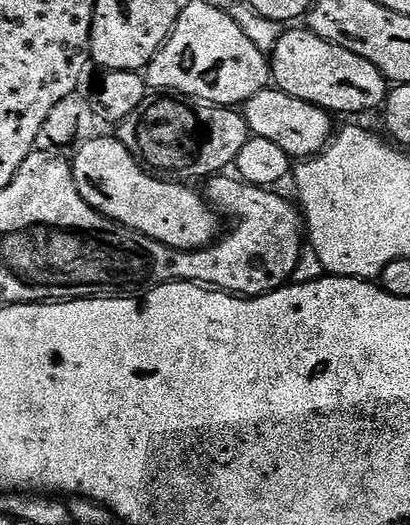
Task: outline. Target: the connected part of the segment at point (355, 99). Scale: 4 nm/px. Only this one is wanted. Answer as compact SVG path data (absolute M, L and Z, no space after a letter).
M290 28L283 32L268 61L277 89L321 106L327 112L343 110L346 114L362 114L385 103L388 79L376 67L328 40L320 40L309 28Z

